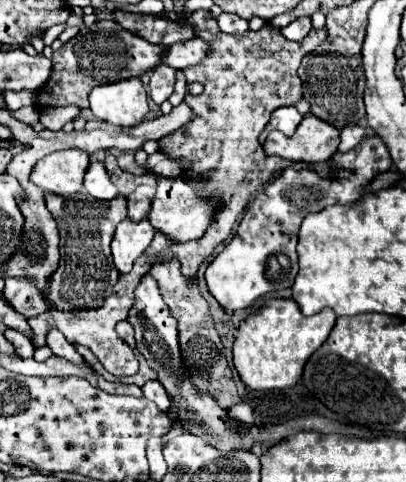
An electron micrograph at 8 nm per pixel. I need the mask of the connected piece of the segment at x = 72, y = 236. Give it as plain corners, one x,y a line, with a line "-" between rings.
53,193
45,195
47,209
59,223
61,233
61,261
49,281
49,299
59,311
81,311
99,307
115,287
119,271
111,261
111,237
115,225
127,217
127,199
117,195
111,201
95,201
85,193
73,197
59,197

